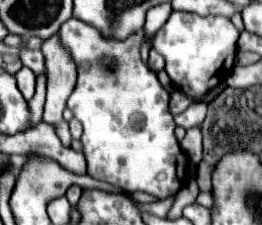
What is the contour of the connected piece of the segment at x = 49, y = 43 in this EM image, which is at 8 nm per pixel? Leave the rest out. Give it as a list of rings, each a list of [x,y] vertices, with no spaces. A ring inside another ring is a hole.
[[[57,33],[43,43],[41,51],[45,53],[47,71],[49,71],[43,121],[55,125],[61,143],[65,147],[71,147],[71,133],[69,133],[67,121],[63,119],[63,109],[67,107],[67,99],[73,93],[75,83],[77,83],[77,65],[71,53],[63,47]]]

